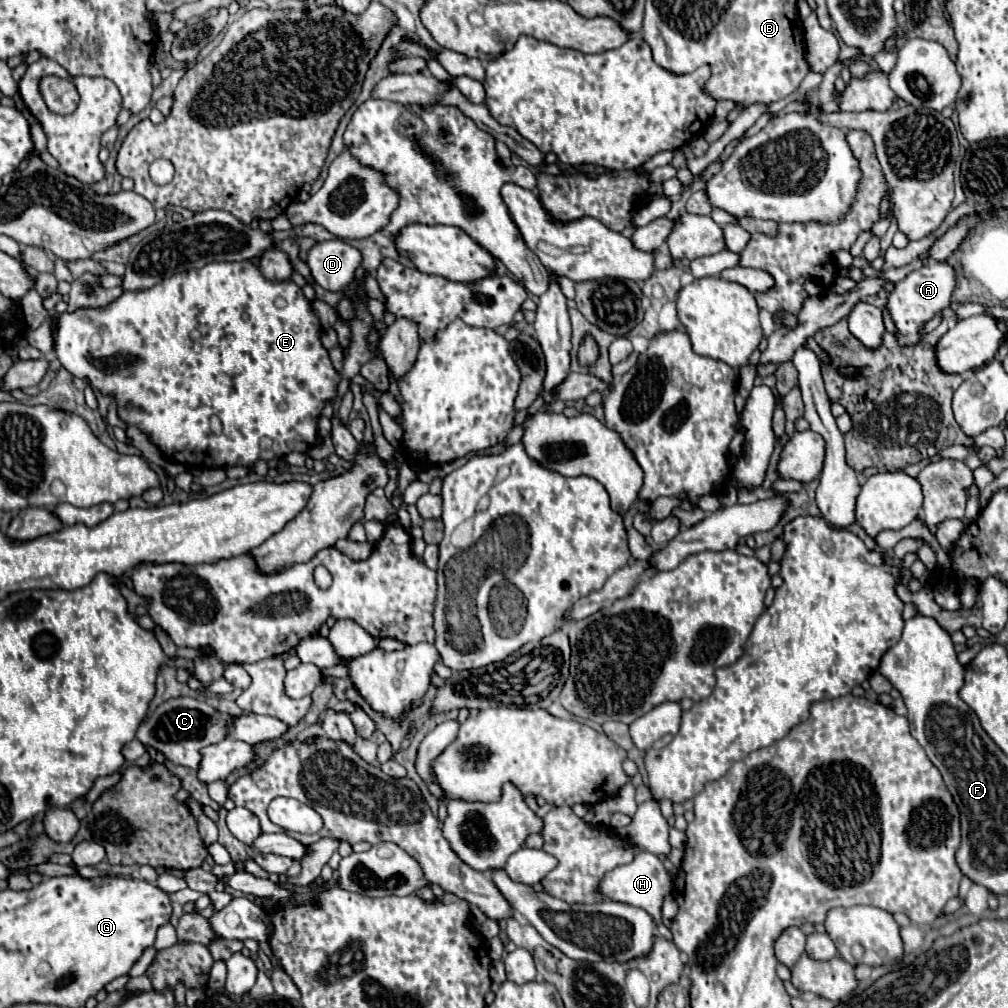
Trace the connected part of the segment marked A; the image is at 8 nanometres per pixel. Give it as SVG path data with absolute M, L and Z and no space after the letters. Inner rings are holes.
M928 262L922 268L910 272L904 280L894 284L894 290L888 294L886 310L896 326L896 340L900 346L914 346L922 340L922 328L928 320L932 320L938 312L950 306L950 296L956 284L954 270L944 262Z

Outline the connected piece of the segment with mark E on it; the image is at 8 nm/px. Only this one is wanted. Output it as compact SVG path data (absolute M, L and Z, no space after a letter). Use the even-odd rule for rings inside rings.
M212 262L198 270L188 270L166 278L164 282L142 292L124 292L116 302L98 310L76 310L72 314L64 312L56 320L54 330L54 352L62 366L78 378L88 378L92 386L100 392L114 392L118 414L126 424L136 424L148 438L162 450L168 460L180 462L188 470L204 468L226 468L226 466L252 466L256 460L272 460L286 456L290 452L308 452L316 442L318 434L318 416L326 400L336 396L340 374L334 370L328 350L320 342L320 322L312 312L310 302L304 298L302 290L292 282L272 282L266 280L254 262ZM212 418L218 418L222 424L220 432L212 430Z

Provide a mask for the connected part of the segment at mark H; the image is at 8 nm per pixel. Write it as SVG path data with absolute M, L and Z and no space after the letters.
M640 852L630 864L624 864L624 866L618 866L614 868L612 872L608 872L604 876L604 880L600 882L600 892L610 898L610 900L616 900L616 902L624 902L624 904L630 904L630 906L638 906L642 910L646 910L648 914L652 914L656 926L658 926L658 935L672 940L672 934L670 930L662 924L662 918L660 918L660 910L662 910L662 902L664 898L672 892L672 878L668 874L668 870L664 868L662 860L650 852Z

